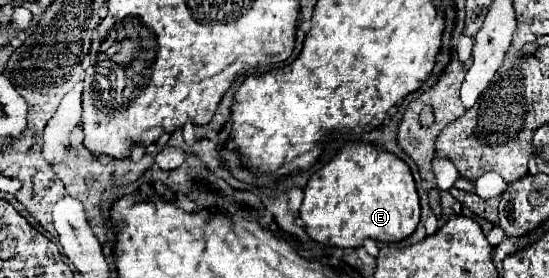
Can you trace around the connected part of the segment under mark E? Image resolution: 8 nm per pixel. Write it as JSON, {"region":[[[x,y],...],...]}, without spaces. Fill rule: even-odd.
{"region":[[[354,142],[344,146],[322,170],[318,170],[304,188],[304,202],[300,208],[304,230],[314,242],[332,244],[338,248],[360,248],[366,238],[376,242],[400,242],[408,238],[420,222],[420,198],[416,194],[410,168],[386,150],[376,150],[372,144]]]}

